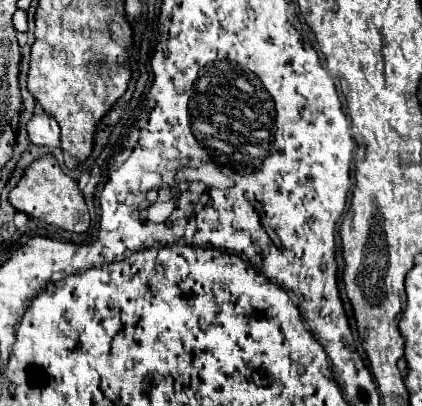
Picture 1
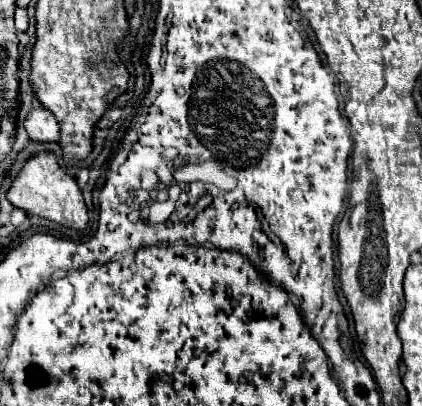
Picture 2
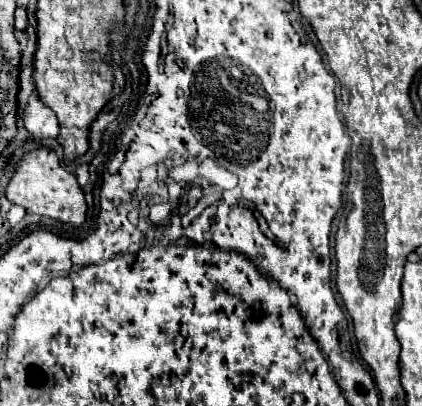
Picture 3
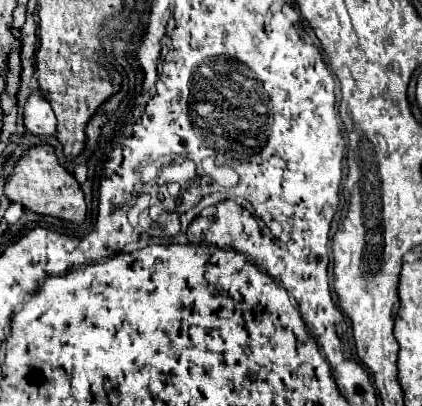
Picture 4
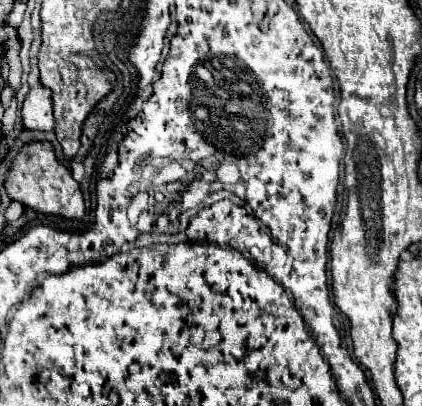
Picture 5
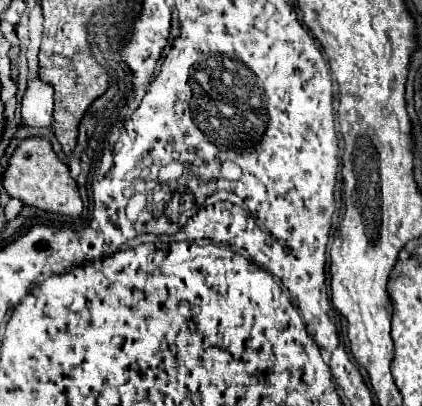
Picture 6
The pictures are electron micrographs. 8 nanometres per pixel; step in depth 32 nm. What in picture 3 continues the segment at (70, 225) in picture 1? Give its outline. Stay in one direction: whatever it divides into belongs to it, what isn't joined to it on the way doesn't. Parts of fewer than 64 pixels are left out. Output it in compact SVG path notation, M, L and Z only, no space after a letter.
M40 148L28 152L20 166L16 168L14 178L10 180L6 188L6 198L12 204L18 204L26 208L32 214L48 216L52 220L70 224L70 226L82 226L86 222L86 202L84 202L84 192L80 190L76 176L68 174L62 166L54 150L50 148Z

